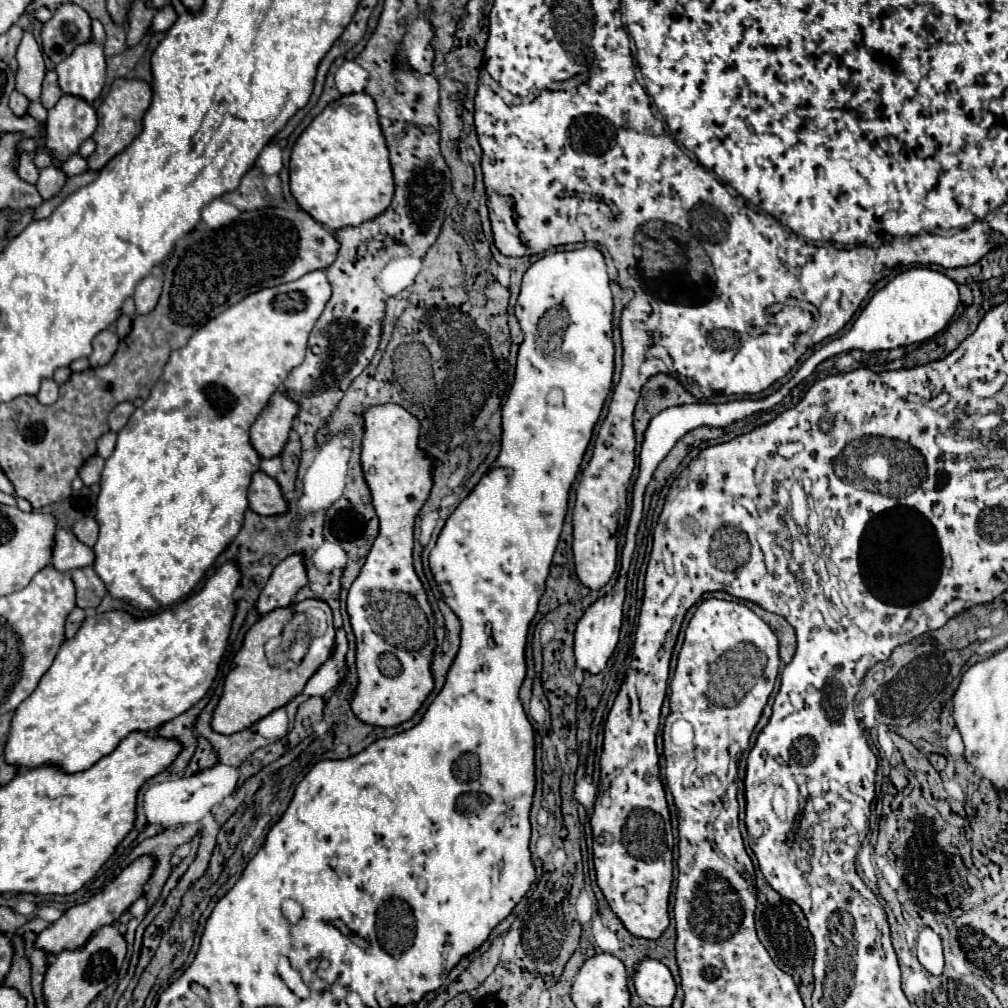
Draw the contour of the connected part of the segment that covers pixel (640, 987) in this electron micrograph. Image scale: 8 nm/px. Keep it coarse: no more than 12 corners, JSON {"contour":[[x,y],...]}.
{"contour":[[643,959],[633,985],[643,1003],[667,1007],[675,999],[671,971]]}

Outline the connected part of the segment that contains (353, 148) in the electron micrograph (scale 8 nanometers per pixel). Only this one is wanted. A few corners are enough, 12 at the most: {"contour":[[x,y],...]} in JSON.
{"contour":[[373,99],[329,103],[297,139],[291,193],[331,231],[387,211]]}

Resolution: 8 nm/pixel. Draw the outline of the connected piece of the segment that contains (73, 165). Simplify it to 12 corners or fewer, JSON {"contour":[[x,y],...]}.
{"contour":[[79,153],[61,165],[69,177],[85,173],[87,161]]}

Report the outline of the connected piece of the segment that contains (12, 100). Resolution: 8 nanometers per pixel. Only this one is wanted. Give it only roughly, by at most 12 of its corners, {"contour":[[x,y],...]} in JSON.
{"contour":[[17,89],[9,97],[13,115],[25,117],[31,101]]}

